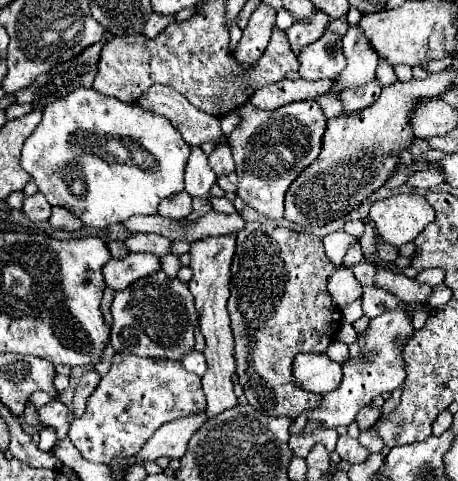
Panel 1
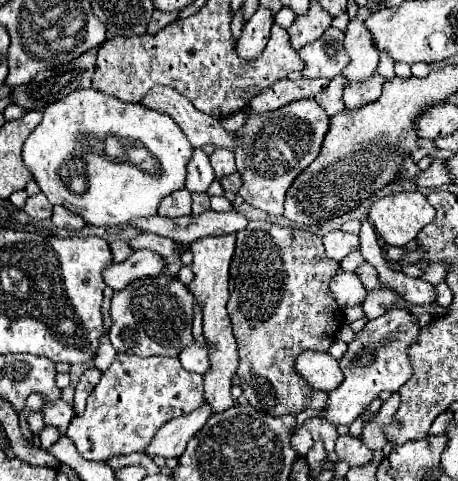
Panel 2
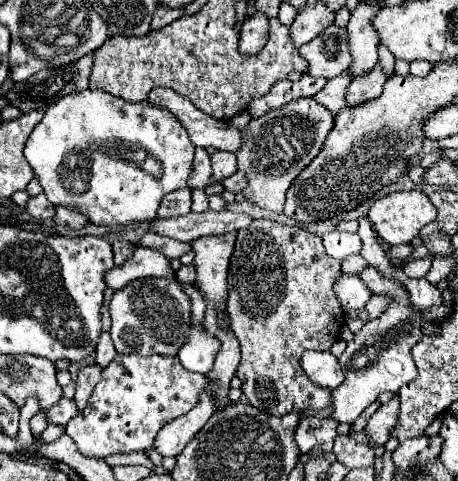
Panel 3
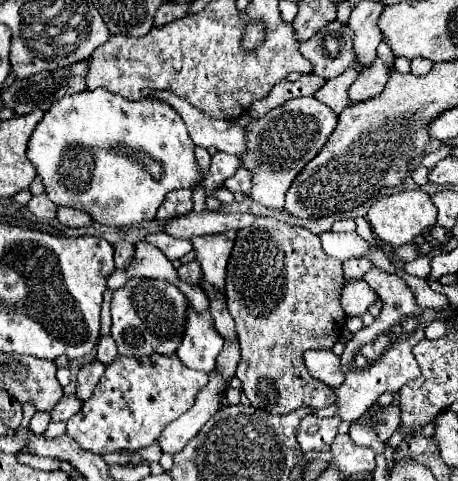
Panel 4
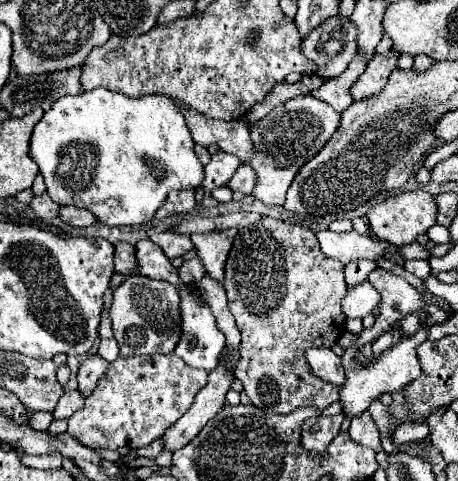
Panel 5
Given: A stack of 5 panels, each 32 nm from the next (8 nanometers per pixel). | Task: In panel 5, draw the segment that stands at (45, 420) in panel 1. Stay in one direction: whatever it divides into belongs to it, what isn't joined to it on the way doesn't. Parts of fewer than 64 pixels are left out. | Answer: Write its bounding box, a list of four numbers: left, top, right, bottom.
[52,388,86,418]

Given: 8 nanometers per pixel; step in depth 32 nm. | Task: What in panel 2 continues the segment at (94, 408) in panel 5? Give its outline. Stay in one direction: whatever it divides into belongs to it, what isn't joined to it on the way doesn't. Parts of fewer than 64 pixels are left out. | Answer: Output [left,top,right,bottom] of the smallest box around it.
[68,354,204,460]

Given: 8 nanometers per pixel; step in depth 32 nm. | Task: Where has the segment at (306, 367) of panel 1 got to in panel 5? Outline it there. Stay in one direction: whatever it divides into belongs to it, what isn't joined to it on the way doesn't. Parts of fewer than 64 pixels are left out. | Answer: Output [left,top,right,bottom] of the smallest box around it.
[306,348,346,386]

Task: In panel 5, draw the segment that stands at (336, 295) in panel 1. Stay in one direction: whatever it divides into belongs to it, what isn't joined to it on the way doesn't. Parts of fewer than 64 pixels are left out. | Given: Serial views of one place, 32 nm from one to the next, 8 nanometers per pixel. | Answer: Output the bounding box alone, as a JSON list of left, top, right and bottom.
[342,282,382,318]

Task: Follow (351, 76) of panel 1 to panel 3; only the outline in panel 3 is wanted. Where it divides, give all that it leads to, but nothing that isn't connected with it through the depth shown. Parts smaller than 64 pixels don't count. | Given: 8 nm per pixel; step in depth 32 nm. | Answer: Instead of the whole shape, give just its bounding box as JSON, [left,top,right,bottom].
[348,2,380,76]

